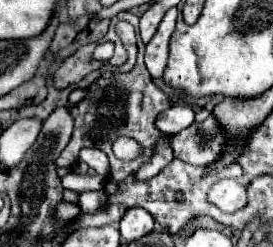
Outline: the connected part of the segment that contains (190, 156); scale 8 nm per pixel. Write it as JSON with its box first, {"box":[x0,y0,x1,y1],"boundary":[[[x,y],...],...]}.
{"box":[171,114,231,166],"boundary":[[[213,114],[203,122],[193,122],[171,138],[175,158],[193,166],[209,166],[217,162],[229,144],[231,136],[221,128]]]}

